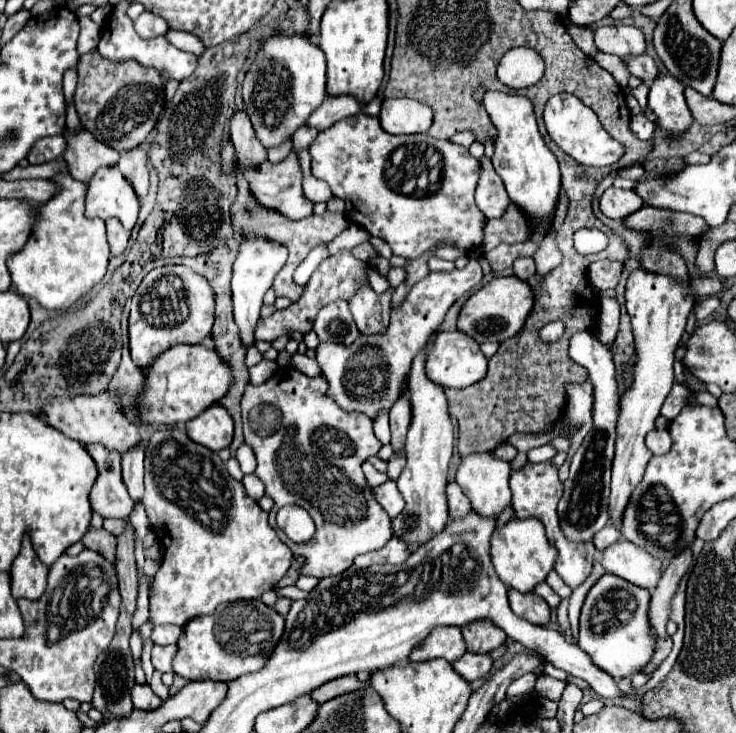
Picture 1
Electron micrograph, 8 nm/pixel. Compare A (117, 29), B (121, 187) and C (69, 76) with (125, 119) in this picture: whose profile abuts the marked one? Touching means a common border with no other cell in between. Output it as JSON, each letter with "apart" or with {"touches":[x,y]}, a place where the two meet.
{"A":{"touches":[133,61]},"B":"apart","C":{"touches":[76,86]}}

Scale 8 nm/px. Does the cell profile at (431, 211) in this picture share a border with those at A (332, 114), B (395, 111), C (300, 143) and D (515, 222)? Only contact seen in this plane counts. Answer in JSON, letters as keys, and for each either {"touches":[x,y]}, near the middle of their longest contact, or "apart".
{"A":{"touches":[338,121]},"B":{"touches":[397,134]},"C":{"touches":[312,141]},"D":{"touches":[483,234]}}

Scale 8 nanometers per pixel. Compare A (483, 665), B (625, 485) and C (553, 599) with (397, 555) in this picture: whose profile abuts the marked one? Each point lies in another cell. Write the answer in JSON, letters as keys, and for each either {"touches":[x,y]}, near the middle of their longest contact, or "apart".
{"A":"apart","B":"apart","C":"apart"}

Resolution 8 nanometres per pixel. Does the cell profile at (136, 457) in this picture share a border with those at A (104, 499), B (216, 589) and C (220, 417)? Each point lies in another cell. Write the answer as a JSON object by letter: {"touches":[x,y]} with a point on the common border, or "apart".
{"A":{"touches":[123,483]},"B":{"touches":[143,473]},"C":"apart"}

